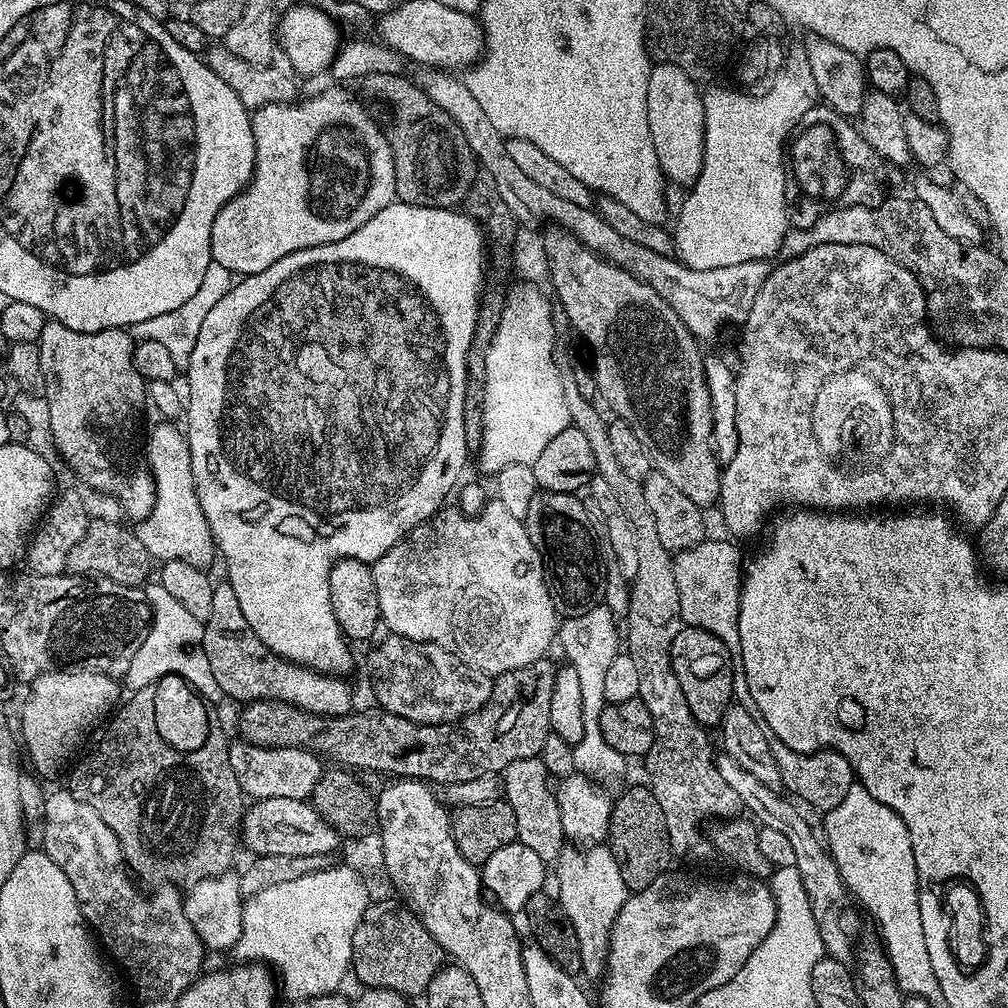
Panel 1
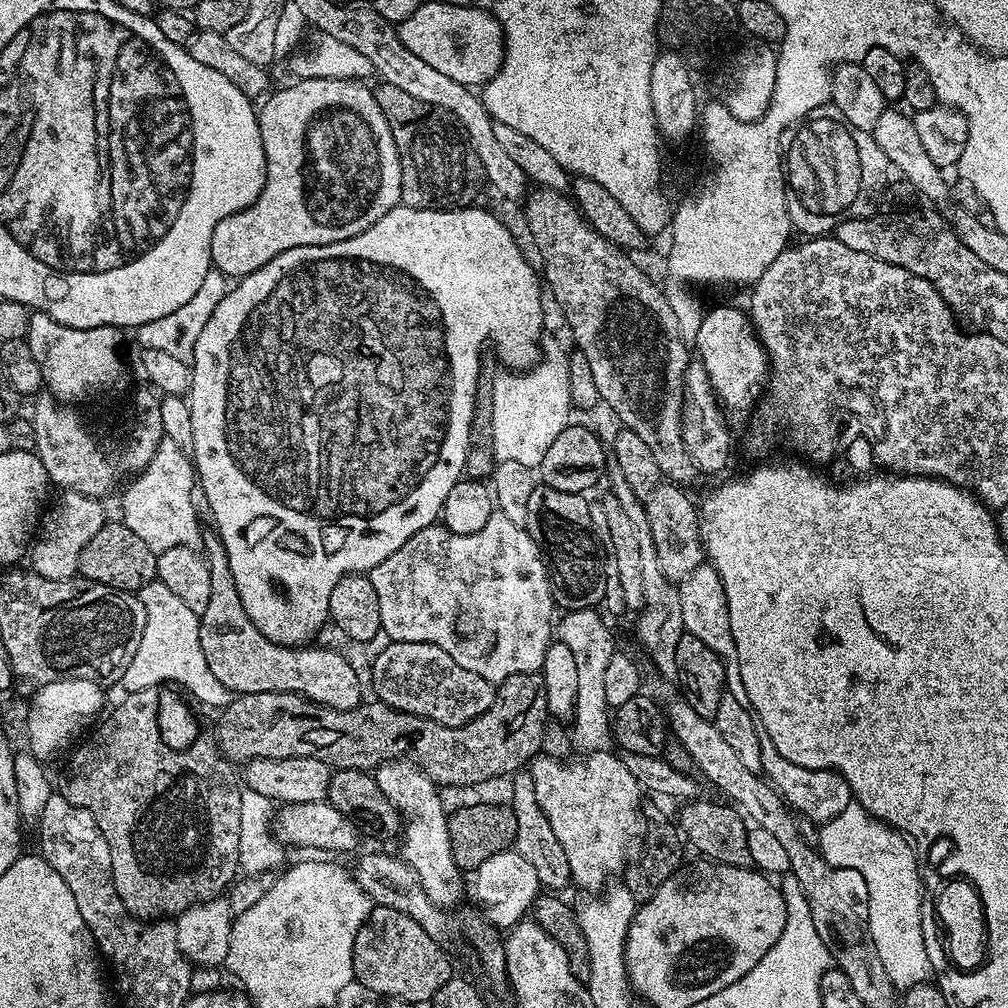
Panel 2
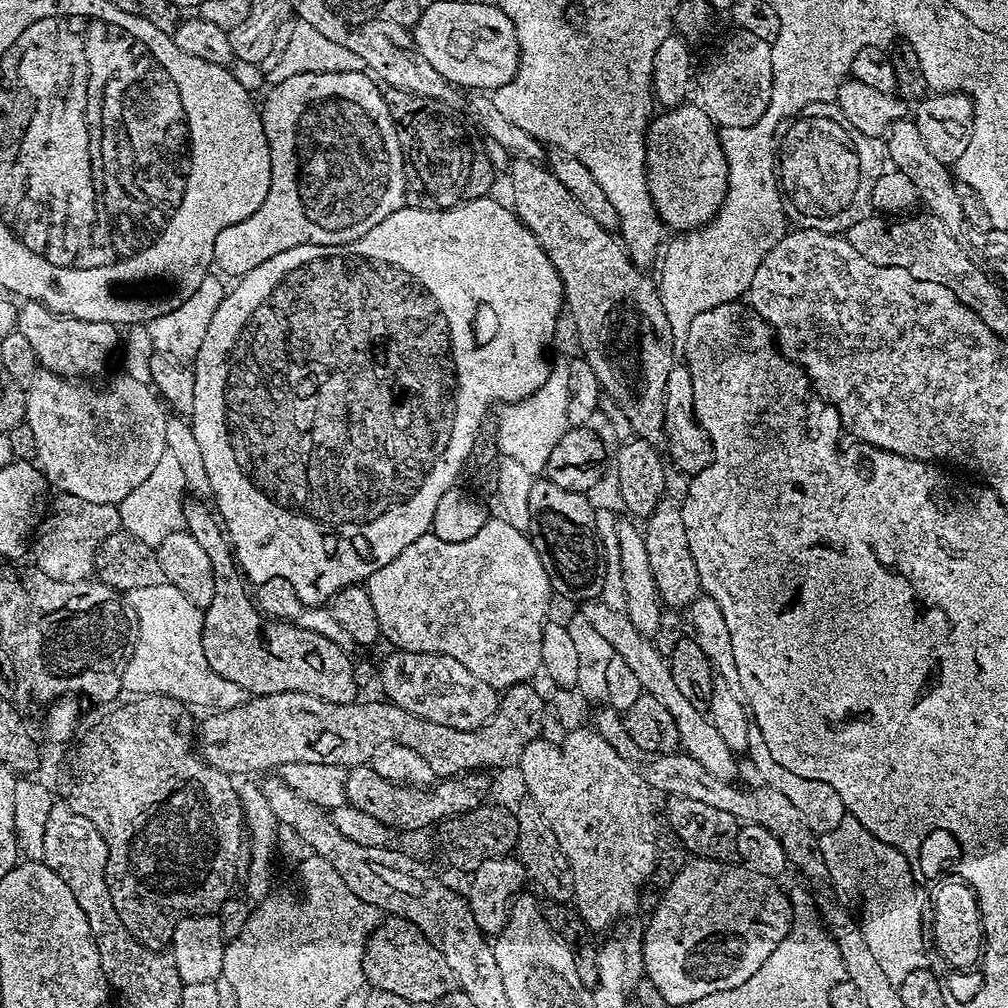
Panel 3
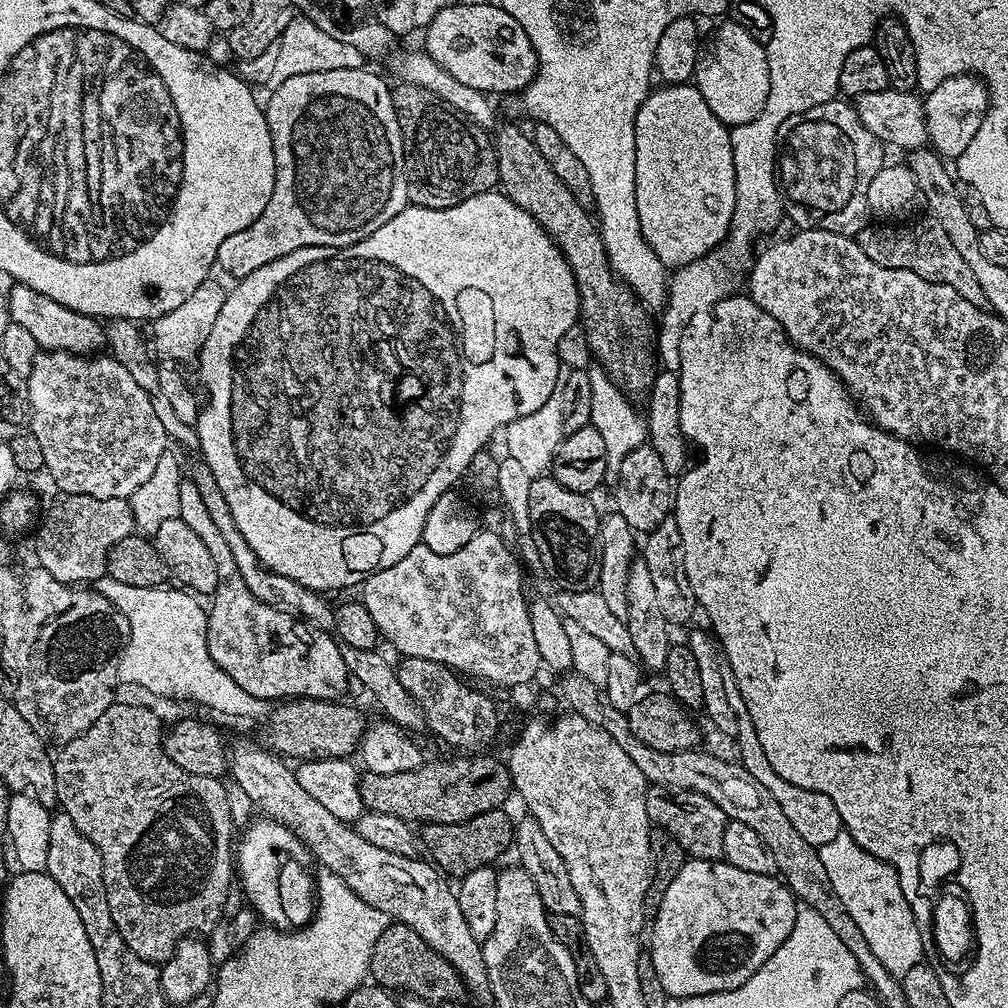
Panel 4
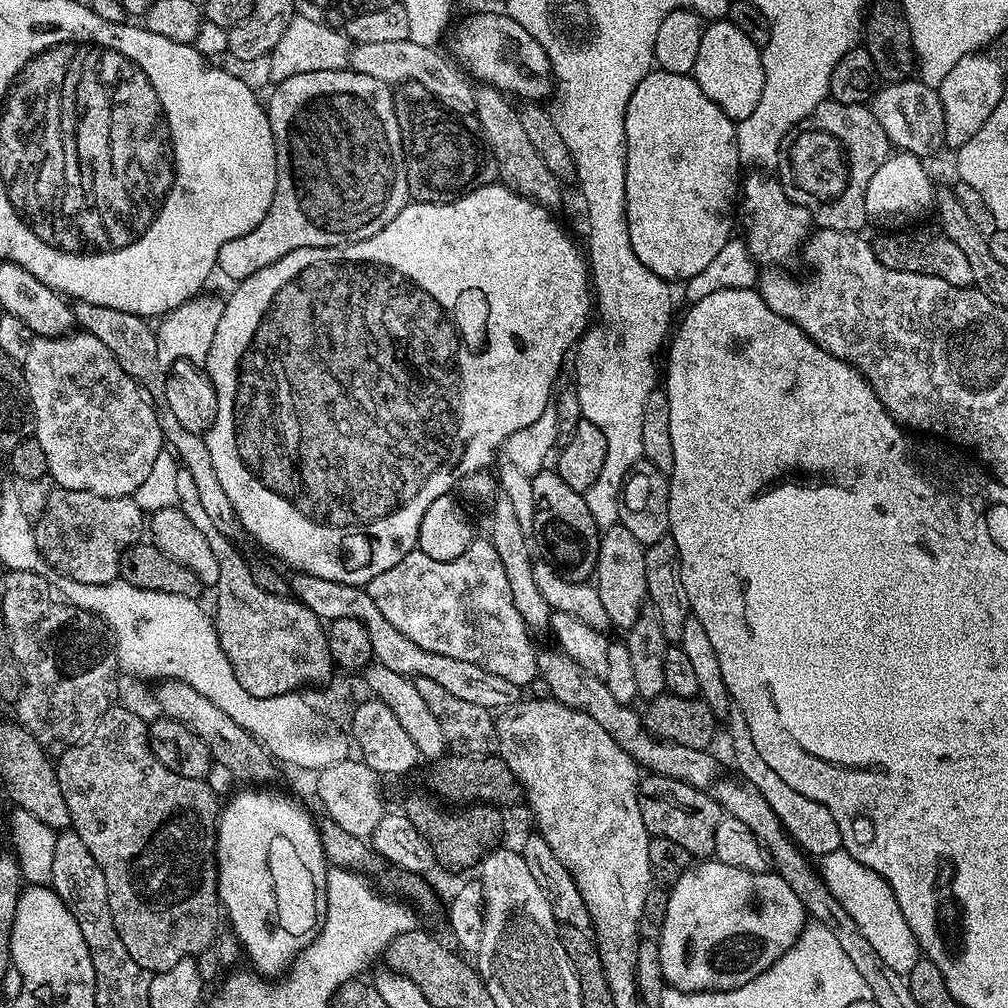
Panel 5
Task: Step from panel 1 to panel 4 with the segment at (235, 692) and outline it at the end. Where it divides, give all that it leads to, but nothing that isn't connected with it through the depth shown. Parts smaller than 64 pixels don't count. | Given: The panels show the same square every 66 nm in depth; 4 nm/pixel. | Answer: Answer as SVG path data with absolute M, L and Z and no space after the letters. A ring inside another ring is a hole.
M181 479L178 510L178 519L202 538L210 558L214 558L214 570L218 570L218 586L210 597L212 608L210 604L207 609L206 646L212 661L226 670L246 694L254 694L254 698L265 702L283 702L289 698L339 701L350 685L350 677L346 662L342 662L337 637L304 619L276 610L250 592L192 479Z

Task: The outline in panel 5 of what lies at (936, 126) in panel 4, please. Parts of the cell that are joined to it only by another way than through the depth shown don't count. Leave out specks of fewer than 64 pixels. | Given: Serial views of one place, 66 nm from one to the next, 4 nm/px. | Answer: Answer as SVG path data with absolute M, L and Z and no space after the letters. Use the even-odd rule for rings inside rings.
M987 51L973 52L971 56L962 58L946 78L938 85L942 114L946 118L946 144L952 150L959 150L963 144L970 142L982 126L994 114L1001 98L1006 94L1004 88L1004 64L996 56L987 56Z

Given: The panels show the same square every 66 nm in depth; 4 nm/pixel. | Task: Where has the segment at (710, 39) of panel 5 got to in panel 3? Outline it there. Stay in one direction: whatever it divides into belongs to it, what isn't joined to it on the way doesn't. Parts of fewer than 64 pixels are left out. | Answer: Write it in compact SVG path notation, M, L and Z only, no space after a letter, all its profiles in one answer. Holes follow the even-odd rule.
M733 31L733 36L709 58L698 72L699 103L714 123L723 128L749 128L766 114L772 93L772 46L757 35Z

